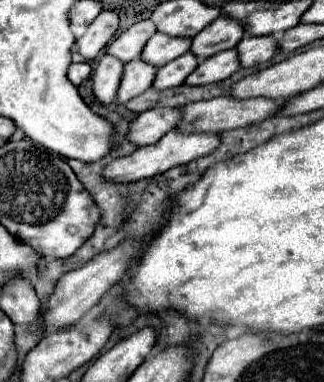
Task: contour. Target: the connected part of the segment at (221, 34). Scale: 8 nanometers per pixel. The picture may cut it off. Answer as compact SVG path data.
M220 16L214 24L208 24L194 40L190 52L198 56L198 60L206 60L222 50L234 48L244 36L244 26L228 16Z

